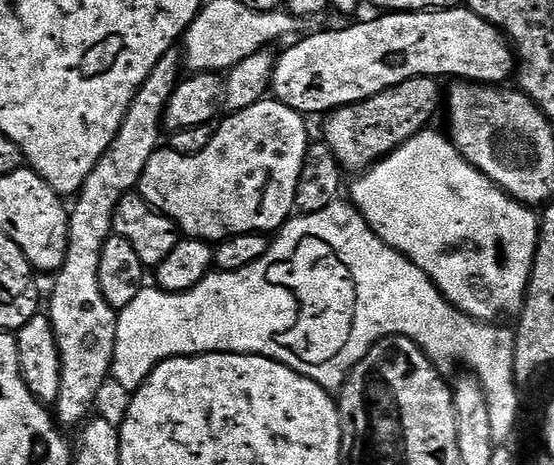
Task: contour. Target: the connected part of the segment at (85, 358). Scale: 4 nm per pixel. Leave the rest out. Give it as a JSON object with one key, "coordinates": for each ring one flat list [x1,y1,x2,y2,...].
{"coordinates":[[173,47,165,55,161,55,157,67,149,71,145,83,141,83,141,87,133,95,133,103,129,103,129,111,125,111,125,119,113,143,109,143,105,155,97,159,97,167,89,171,85,183,79,188,74,198,75,206,72,204,69,209,69,243,65,263,59,268,59,272,54,274,55,286,51,289,51,302,48,305,46,302,45,305,45,316,51,320,53,335,57,341,57,351,61,357,61,391,53,406,53,416,56,422,67,431,71,431,74,425,82,426,92,416,91,408,94,407,95,400,98,399,99,392,103,389,103,384,108,384,111,376,113,351,117,339,117,311,109,303,105,303,105,295,101,295,101,283,99,282,101,247,105,247,105,243,113,235,111,224,117,203,125,194,132,192,138,186,149,159,153,159,153,155,161,148,159,136,162,135,163,129,165,130,167,104,181,80,179,65,181,69,181,53,178,48]]}

